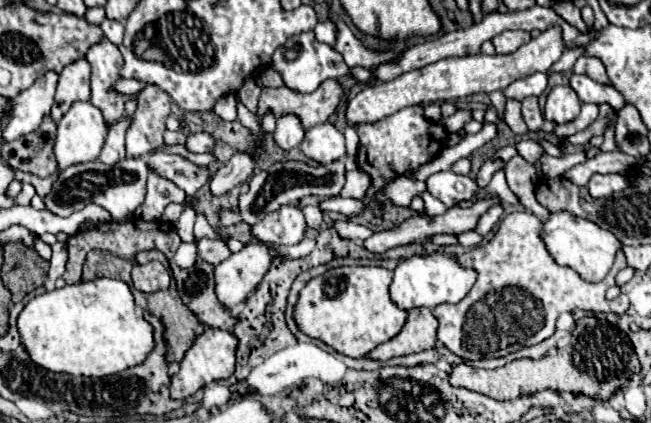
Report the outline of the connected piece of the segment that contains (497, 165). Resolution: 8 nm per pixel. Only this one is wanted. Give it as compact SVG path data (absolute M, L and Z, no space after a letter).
M486 160L486 162L482 164L478 176L476 176L478 186L486 186L486 184L492 180L494 172L498 172L498 170L502 170L502 168L504 168L504 162L502 162L502 160Z

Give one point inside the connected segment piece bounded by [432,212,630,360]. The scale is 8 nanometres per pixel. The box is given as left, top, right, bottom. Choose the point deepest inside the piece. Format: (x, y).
(520, 291)

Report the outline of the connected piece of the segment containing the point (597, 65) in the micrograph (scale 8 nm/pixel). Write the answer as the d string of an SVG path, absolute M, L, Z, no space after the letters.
M580 56L574 64L574 74L584 74L592 80L596 80L598 84L610 84L608 76L606 76L606 68L598 58L590 58L590 56Z

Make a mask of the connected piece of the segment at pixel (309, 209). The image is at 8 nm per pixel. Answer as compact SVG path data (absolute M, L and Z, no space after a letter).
M304 206L302 212L304 212L306 222L308 222L310 228L320 228L324 224L324 216L322 216L320 208L316 208L316 206Z

